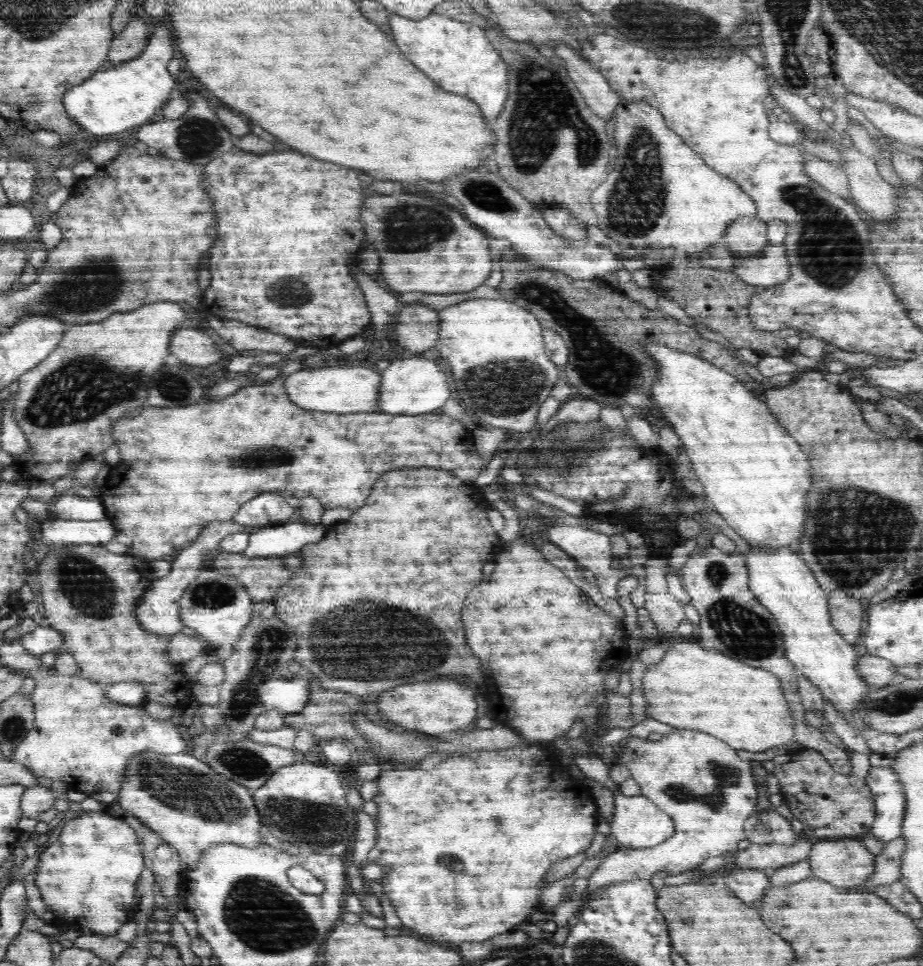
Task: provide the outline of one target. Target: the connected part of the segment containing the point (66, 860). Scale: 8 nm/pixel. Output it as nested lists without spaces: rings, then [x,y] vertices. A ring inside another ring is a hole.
[[[86,812],[68,821],[60,838],[48,845],[46,856],[38,864],[36,886],[46,909],[67,928],[116,935],[124,922],[134,918],[132,903],[144,868],[141,846],[124,818],[107,812]]]

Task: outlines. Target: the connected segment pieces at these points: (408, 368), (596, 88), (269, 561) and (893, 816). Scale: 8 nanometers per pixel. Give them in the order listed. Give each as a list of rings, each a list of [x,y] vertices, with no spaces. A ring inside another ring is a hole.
[[[408,354],[393,360],[379,374],[378,412],[395,415],[418,415],[439,412],[453,397],[448,374],[423,354]]]
[[[558,43],[554,49],[554,57],[566,65],[571,81],[588,103],[588,107],[601,119],[610,120],[618,106],[618,94],[607,78],[598,69],[586,64],[570,46]]]
[[[217,553],[213,565],[220,573],[238,579],[253,602],[274,598],[274,592],[290,575],[282,557],[276,555],[248,558],[242,553]]]
[[[881,768],[870,769],[866,777],[876,812],[870,833],[884,843],[900,838],[904,818],[904,796],[894,773]]]

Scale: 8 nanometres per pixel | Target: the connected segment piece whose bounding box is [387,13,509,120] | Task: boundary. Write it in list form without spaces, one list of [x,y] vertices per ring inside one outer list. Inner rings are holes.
[[[432,13],[421,19],[390,14],[387,23],[398,50],[424,70],[428,78],[436,84],[440,82],[440,88],[478,102],[486,120],[492,120],[502,112],[509,95],[507,66],[476,22],[460,22]]]

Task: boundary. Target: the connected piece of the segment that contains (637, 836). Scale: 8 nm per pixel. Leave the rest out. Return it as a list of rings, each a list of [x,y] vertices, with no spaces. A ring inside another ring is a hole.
[[[615,792],[614,805],[614,814],[606,830],[614,836],[620,847],[638,849],[653,847],[668,840],[675,833],[673,818],[642,794],[641,796],[625,796]]]

